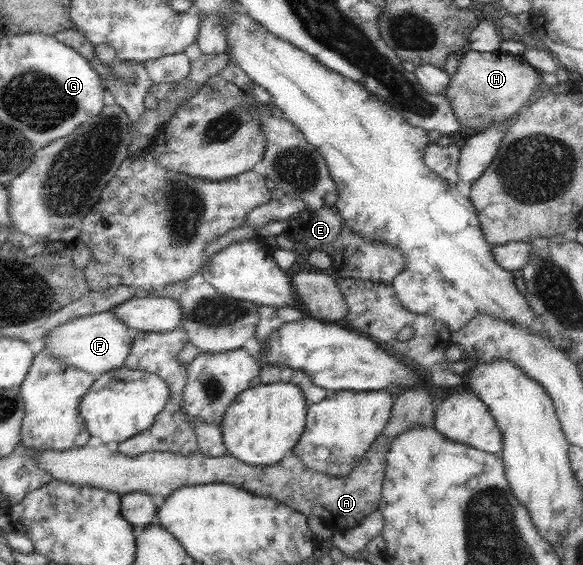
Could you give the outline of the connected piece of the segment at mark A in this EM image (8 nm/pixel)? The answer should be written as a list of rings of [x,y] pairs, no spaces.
[[[413,387],[397,392],[389,422],[376,441],[369,447],[354,469],[345,476],[329,476],[308,469],[291,451],[273,466],[254,467],[226,454],[208,457],[200,452],[194,455],[176,455],[167,452],[149,452],[136,457],[122,455],[111,445],[85,445],[67,451],[39,452],[36,465],[51,474],[51,479],[70,485],[89,485],[105,489],[119,496],[127,493],[147,493],[159,507],[179,487],[225,483],[249,491],[257,496],[275,499],[303,515],[317,515],[328,526],[344,531],[357,527],[370,513],[378,510],[382,497],[386,456],[390,444],[405,431],[432,426],[437,401],[428,389]]]

